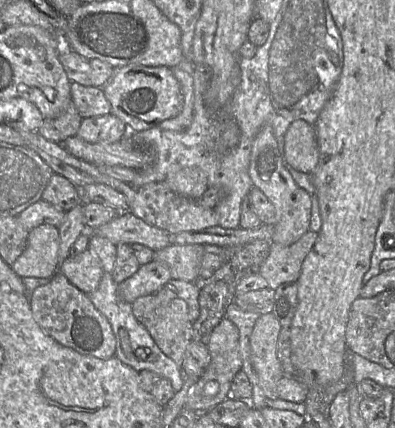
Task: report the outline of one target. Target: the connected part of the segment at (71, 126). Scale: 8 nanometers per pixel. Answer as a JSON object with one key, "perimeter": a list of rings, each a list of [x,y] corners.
{"perimeter":[[[73,102],[56,118],[44,118],[37,130],[46,140],[61,143],[69,137],[77,135],[82,117]]]}

